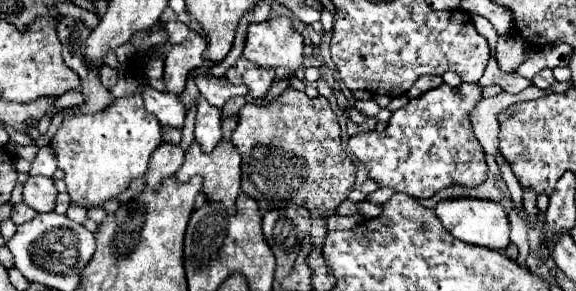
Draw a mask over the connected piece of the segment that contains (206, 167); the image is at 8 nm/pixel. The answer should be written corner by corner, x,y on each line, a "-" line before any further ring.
236,116
226,118
222,124
222,140
220,140
220,144
216,144
216,148
210,154
204,154
200,150
200,146
194,142
190,146
190,150
186,152
182,168
174,174
176,180
180,180
180,182
188,182
194,174
202,176
202,180
204,180
202,192
206,194
208,202
220,202
220,204
224,204
224,208
228,212
234,212
234,202
240,196
240,154
232,148
232,142
230,142
234,128
236,128

